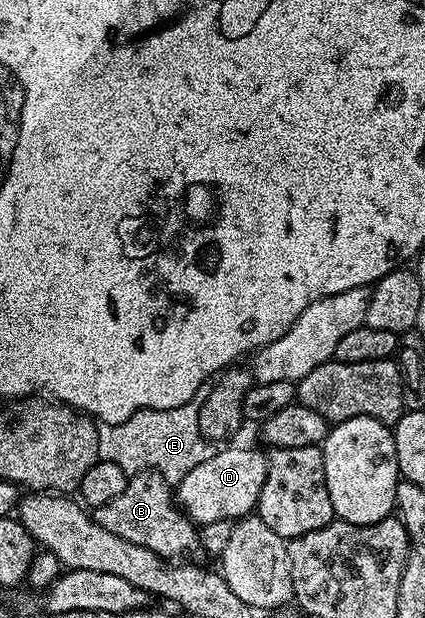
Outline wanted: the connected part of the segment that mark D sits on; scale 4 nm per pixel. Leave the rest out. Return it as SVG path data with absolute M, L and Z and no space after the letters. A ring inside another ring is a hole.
M218 448L199 467L191 467L182 481L176 482L175 501L186 517L198 526L215 523L216 520L236 522L244 519L257 508L257 500L263 491L269 466L266 454L257 449Z

